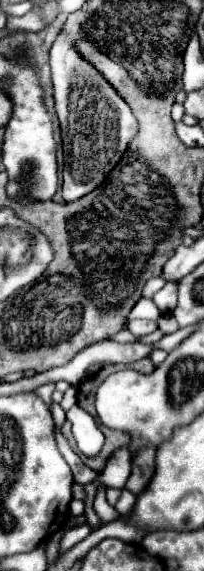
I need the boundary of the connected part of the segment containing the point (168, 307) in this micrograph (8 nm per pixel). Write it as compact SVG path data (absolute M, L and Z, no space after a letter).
M168 282L152 300L156 302L156 306L162 310L162 312L172 312L174 310L174 304L176 304L176 284L174 282Z

